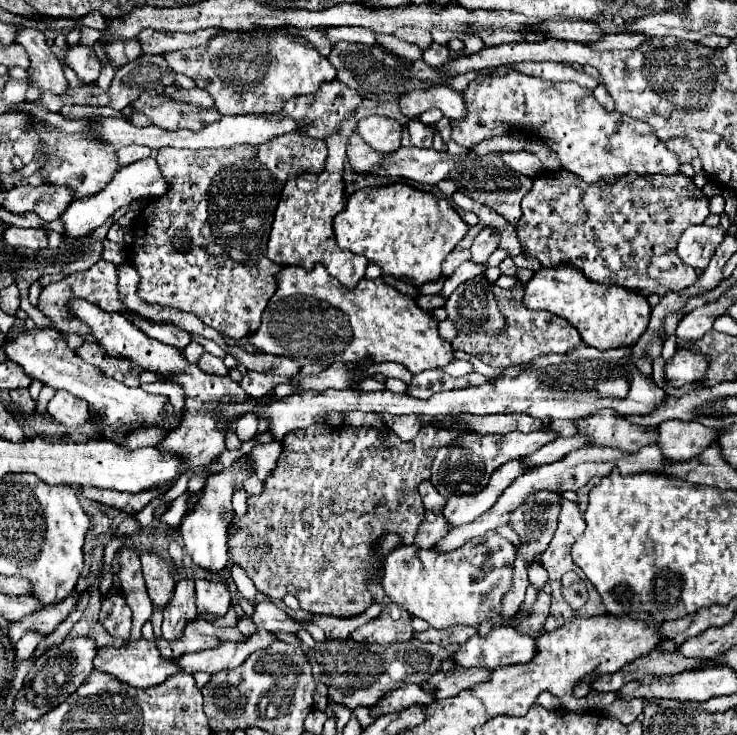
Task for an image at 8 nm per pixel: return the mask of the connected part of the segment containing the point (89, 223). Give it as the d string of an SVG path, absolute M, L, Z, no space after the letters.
M145 158L141 162L133 162L125 168L119 168L111 182L97 194L93 196L85 196L85 198L79 198L75 200L69 210L65 210L65 214L61 216L63 224L65 224L65 230L67 230L67 238L81 238L89 232L93 232L97 226L101 226L117 208L137 200L137 198L157 198L157 196L163 196L165 192L169 190L169 184L167 180L163 178L157 162L153 158Z

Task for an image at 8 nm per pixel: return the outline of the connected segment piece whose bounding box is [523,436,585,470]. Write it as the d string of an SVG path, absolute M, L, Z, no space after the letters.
M571 436L571 438L557 438L549 444L545 444L541 450L529 454L523 458L523 464L527 470L535 470L543 464L551 464L551 462L557 462L561 458L565 458L567 452L575 450L575 448L581 448L581 444L585 444L585 438L577 438L577 436Z

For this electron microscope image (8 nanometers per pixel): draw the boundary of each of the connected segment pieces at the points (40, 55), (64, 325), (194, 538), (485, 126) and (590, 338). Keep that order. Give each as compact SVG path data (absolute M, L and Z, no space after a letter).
M21 28L17 34L17 42L25 46L25 50L31 56L31 66L27 70L29 82L37 86L41 92L53 92L57 96L65 96L69 84L63 74L63 64L47 46L43 32L35 28Z
M99 260L95 266L91 266L89 270L85 272L75 272L75 274L69 274L65 280L61 282L53 282L53 284L47 284L41 294L39 294L39 310L49 316L55 324L57 330L63 330L63 332L73 332L73 334L79 334L79 336L87 336L91 330L85 322L81 322L79 318L75 318L71 312L69 312L69 300L71 298L83 298L83 300L89 300L91 304L99 306L101 310L105 312L127 312L125 304L119 300L119 292L117 292L117 266L113 262L105 262L105 260Z
M241 456L233 462L231 468L223 470L217 476L209 476L209 480L205 482L205 488L201 490L201 502L197 504L193 514L187 514L183 518L181 524L181 536L183 536L183 544L185 544L185 552L191 556L191 560L195 562L195 566L217 574L221 572L227 562L229 562L229 554L227 554L227 524L229 518L233 516L231 512L231 496L233 496L233 486L235 484L243 484L245 478L253 472L251 462L247 460L247 456Z
M509 72L507 76L477 76L465 90L465 116L459 120L451 120L451 140L463 148L475 148L479 142L503 136L503 134L525 134L537 136L559 156L565 170L579 176L587 184L607 182L613 184L617 178L635 172L639 176L647 174L673 174L679 170L679 158L667 150L667 146L649 130L649 124L641 120L633 120L619 112L607 112L593 96L589 88L583 88L575 82L549 82L543 78L535 78L521 72Z
M561 266L561 270L543 268L535 272L525 284L523 304L529 310L547 310L565 318L579 330L581 340L597 350L633 346L647 330L651 316L651 306L641 294L629 294L629 290L621 290L621 286L593 286L593 282L585 282L573 266Z

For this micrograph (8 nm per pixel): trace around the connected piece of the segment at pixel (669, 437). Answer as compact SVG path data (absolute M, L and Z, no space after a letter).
M669 420L657 426L655 446L667 460L683 462L693 458L693 454L701 454L701 450L713 444L713 438L717 438L717 430L709 430L699 422Z

